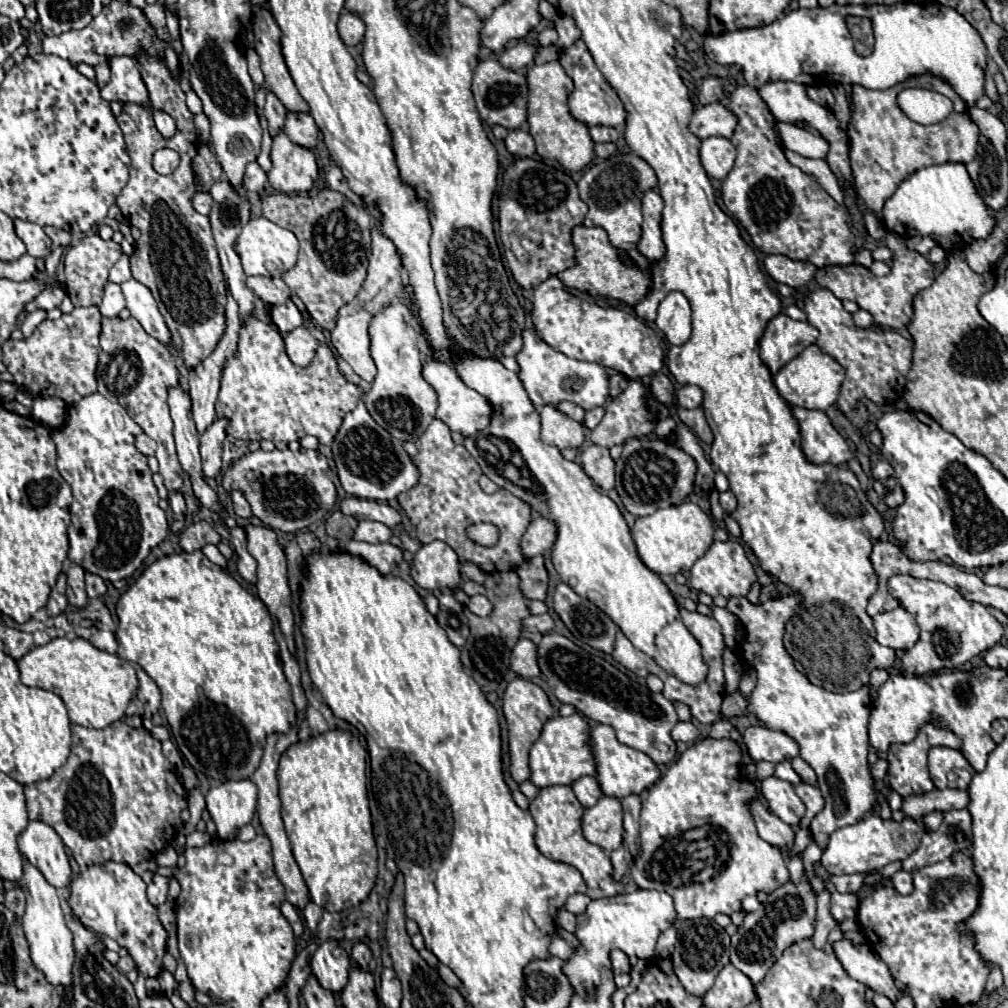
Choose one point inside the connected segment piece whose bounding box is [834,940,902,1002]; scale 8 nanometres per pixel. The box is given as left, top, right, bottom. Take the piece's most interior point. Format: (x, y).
(860, 962)

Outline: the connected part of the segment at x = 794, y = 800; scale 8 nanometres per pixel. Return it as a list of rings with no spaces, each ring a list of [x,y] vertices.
[[[770,776],[770,778],[762,780],[760,790],[762,790],[772,814],[776,814],[782,822],[790,824],[792,828],[800,826],[800,820],[806,812],[806,806],[796,796],[790,782],[784,782],[784,780],[778,780],[778,778]]]

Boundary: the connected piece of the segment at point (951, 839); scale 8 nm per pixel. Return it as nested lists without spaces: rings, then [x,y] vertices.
[[[948,810],[936,832],[926,832],[914,854],[902,860],[902,870],[916,872],[922,866],[940,862],[954,852],[970,852],[972,830],[968,810]]]

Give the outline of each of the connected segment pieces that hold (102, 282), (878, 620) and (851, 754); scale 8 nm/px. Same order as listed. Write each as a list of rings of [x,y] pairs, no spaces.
[[[98,234],[84,236],[76,246],[70,246],[64,256],[64,274],[66,274],[66,292],[74,306],[100,306],[104,288],[108,284],[108,272],[122,256],[120,244],[114,240],[102,240]]]
[[[898,606],[896,610],[890,612],[876,614],[874,628],[876,628],[876,640],[882,646],[894,650],[910,650],[910,646],[916,644],[920,632],[914,616],[904,606]]]
[[[788,592],[786,596],[778,596],[774,600],[768,600],[760,606],[750,604],[746,598],[730,598],[728,600],[726,610],[730,610],[746,628],[746,642],[744,642],[746,654],[740,654],[740,656],[748,666],[752,666],[758,672],[758,684],[748,698],[742,696],[740,692],[726,694],[724,702],[722,702],[722,716],[734,718],[740,714],[756,714],[768,728],[780,730],[780,732],[792,736],[800,744],[802,760],[806,760],[812,766],[812,770],[816,772],[818,788],[822,790],[822,796],[826,800],[822,812],[818,812],[810,822],[810,834],[816,840],[816,844],[824,850],[826,842],[830,840],[830,834],[842,826],[850,826],[854,822],[860,822],[864,818],[864,814],[872,810],[876,796],[878,796],[876,782],[870,774],[870,764],[868,764],[868,746],[870,746],[870,742],[868,742],[868,716],[870,716],[868,702],[870,702],[870,696],[868,696],[868,686],[862,686],[860,690],[848,692],[844,696],[826,692],[824,688],[810,684],[796,670],[792,658],[784,650],[782,636],[784,636],[786,620],[794,614],[794,610],[800,602],[802,602],[802,596],[794,594],[794,592]]]

